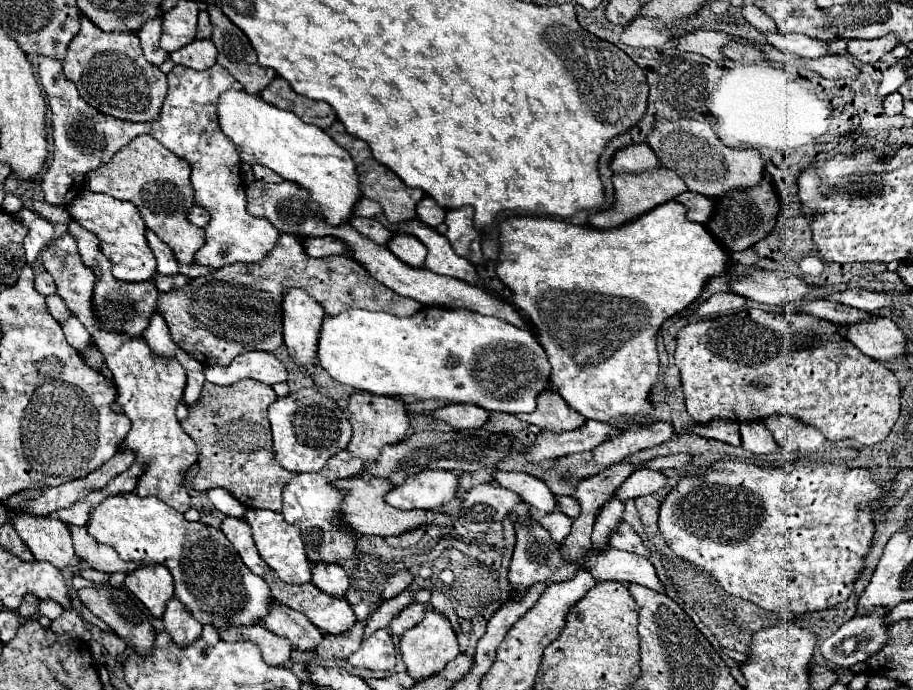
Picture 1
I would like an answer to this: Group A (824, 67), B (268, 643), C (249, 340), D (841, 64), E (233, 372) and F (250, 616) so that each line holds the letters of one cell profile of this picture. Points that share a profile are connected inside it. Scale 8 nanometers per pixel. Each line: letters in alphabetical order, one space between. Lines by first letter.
A D
B
C
E
F

